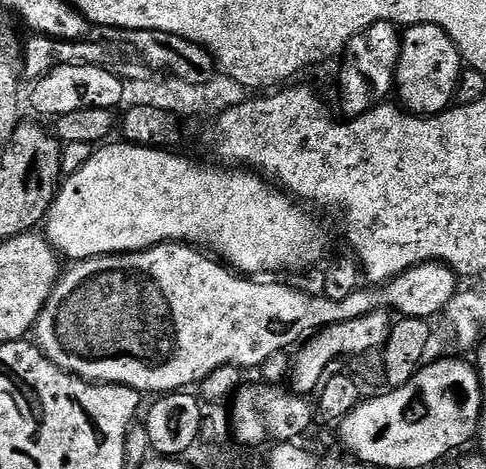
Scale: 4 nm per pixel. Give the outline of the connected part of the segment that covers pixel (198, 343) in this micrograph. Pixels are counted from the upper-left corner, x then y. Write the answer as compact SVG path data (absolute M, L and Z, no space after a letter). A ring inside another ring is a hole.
M162 242L159 246L152 246L146 250L136 250L134 254L104 254L101 258L82 258L74 261L70 266L73 267L66 274L64 271L58 277L57 285L53 287L53 291L49 294L49 299L45 301L40 316L37 317L35 344L60 370L65 370L68 374L74 374L75 377L83 378L87 382L108 384L110 386L129 386L131 389L144 392L146 395L148 395L147 393L153 394L152 396L184 391L189 388L192 382L193 385L200 384L208 374L215 372L215 368L223 368L224 366L264 367L268 358L282 353L286 349L284 346L291 345L296 338L302 337L301 339L304 339L316 331L324 330L326 326L338 326L344 322L359 320L376 310L389 311L403 318L415 318L420 314L420 317L426 320L433 320L433 317L436 314L438 317L439 312L444 311L451 299L459 292L459 285L457 286L457 282L459 283L458 275L454 274L448 266L442 266L440 262L424 262L411 267L410 270L403 272L399 276L395 276L390 282L369 284L364 287L366 290L364 288L355 289L346 299L338 302L324 296L312 298L311 295L304 294L301 290L292 290L289 286L280 286L279 283L273 282L277 280L254 280L252 277L242 276L220 261L214 260L208 253L180 242ZM437 289L445 291L432 302L429 297L432 296L433 290Z

